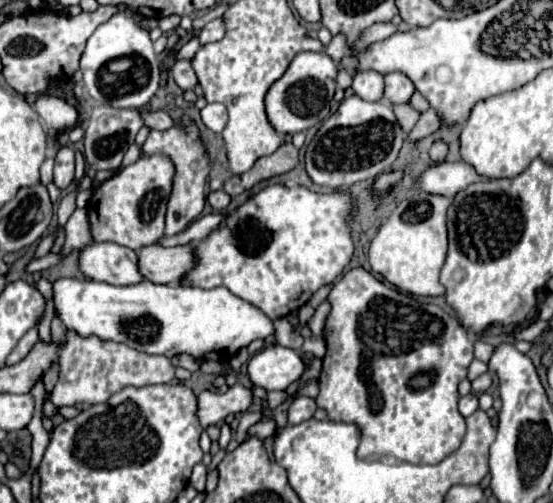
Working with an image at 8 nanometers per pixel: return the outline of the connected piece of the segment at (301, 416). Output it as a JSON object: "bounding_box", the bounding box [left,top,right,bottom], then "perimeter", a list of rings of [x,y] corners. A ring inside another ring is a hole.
{"bounding_box":[289,396,317,424],"perimeter":[[[299,396],[293,400],[293,404],[289,406],[289,422],[291,424],[299,424],[299,422],[305,422],[309,420],[317,410],[317,404],[313,398],[307,398],[307,396]]]}

